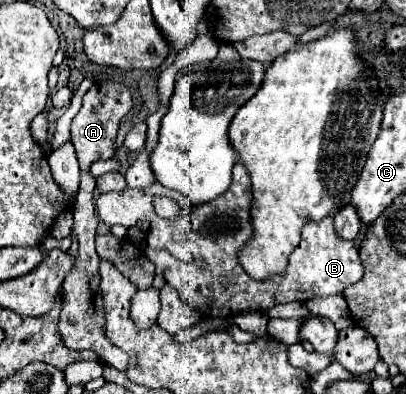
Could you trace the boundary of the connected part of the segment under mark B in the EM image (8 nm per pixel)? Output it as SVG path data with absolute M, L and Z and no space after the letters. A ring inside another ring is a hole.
M237 162L233 166L233 182L229 190L225 190L219 198L205 204L191 204L185 196L175 190L161 186L159 182L151 184L151 188L133 190L131 188L131 208L125 206L121 212L125 216L139 218L139 224L147 236L147 258L155 264L155 272L165 278L169 286L173 286L181 298L201 314L201 318L233 318L235 312L265 312L277 304L287 304L293 300L307 302L315 296L341 294L347 286L359 282L363 278L363 266L359 260L359 252L353 242L341 240L335 234L333 218L325 218L321 222L307 222L303 226L301 244L289 256L289 266L285 276L273 276L265 282L253 280L243 272L237 260L239 248L251 238L251 182L245 166ZM167 196L173 198L181 212L175 218L161 218L153 210L153 198ZM171 240L185 240L191 246L193 260L179 262L165 252L165 244Z

